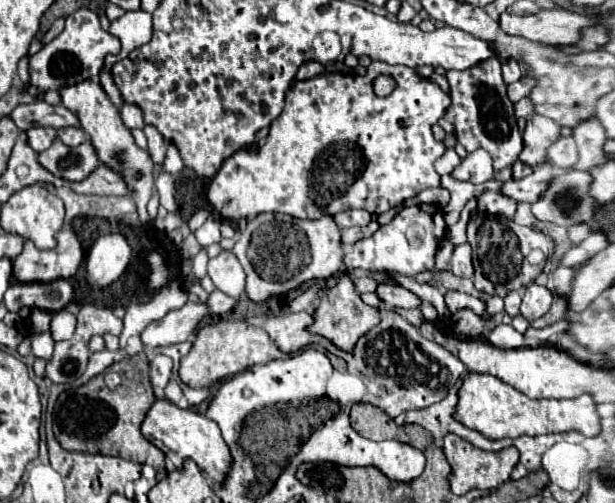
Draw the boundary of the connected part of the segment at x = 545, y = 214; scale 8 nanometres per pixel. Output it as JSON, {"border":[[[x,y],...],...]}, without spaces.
{"border":[[[565,170],[555,178],[551,188],[533,204],[533,216],[537,220],[553,222],[559,226],[573,226],[577,222],[589,222],[595,214],[595,202],[589,198],[589,174],[579,170]]]}

